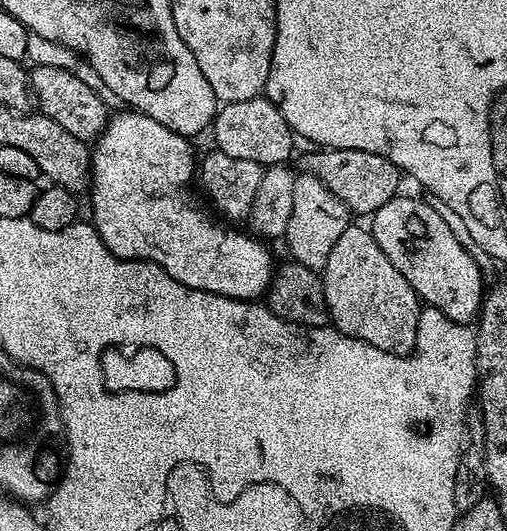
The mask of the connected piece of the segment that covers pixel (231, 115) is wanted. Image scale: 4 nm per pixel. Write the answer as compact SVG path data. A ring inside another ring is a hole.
M258 98L247 102L222 103L213 117L211 133L216 151L231 154L231 158L247 158L262 166L285 164L288 156L295 152L295 133L288 122L279 114L277 105Z

